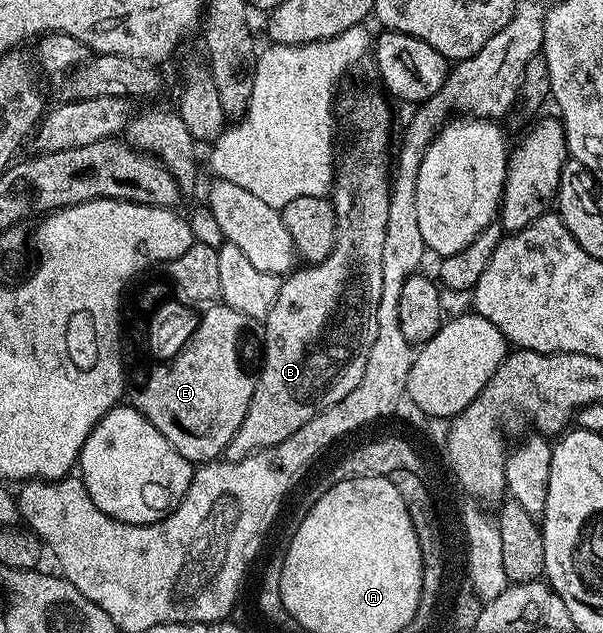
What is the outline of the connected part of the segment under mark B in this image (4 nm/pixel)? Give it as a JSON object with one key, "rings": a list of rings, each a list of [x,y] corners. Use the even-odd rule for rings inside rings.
{"rings":[[[361,94],[349,110],[353,125],[353,142],[357,145],[357,158],[345,158],[336,163],[331,187],[331,201],[335,212],[335,244],[327,260],[296,269],[282,281],[279,296],[271,312],[263,320],[265,326],[265,363],[261,378],[254,385],[251,404],[239,432],[225,445],[224,457],[238,462],[256,450],[266,450],[287,440],[307,420],[319,416],[327,408],[339,404],[363,380],[371,344],[379,332],[379,296],[383,296],[383,244],[387,240],[387,208],[391,189],[391,154],[389,156],[389,129],[393,114],[377,94]]]}

